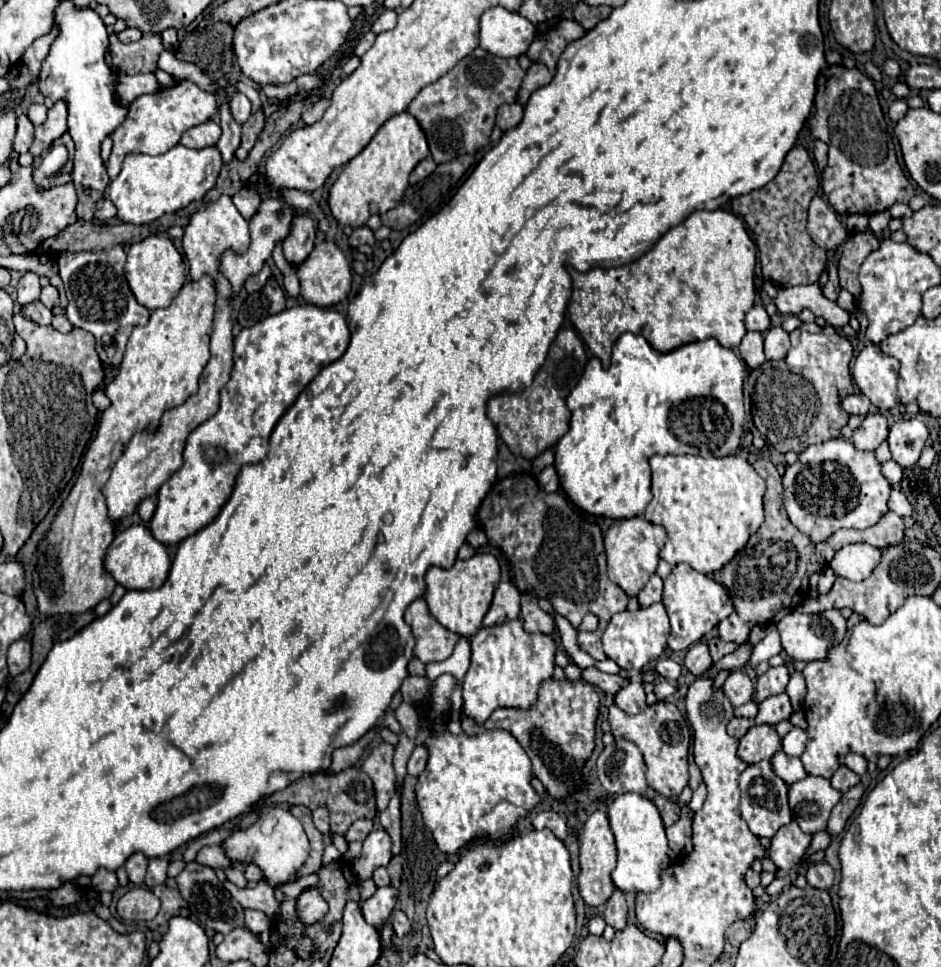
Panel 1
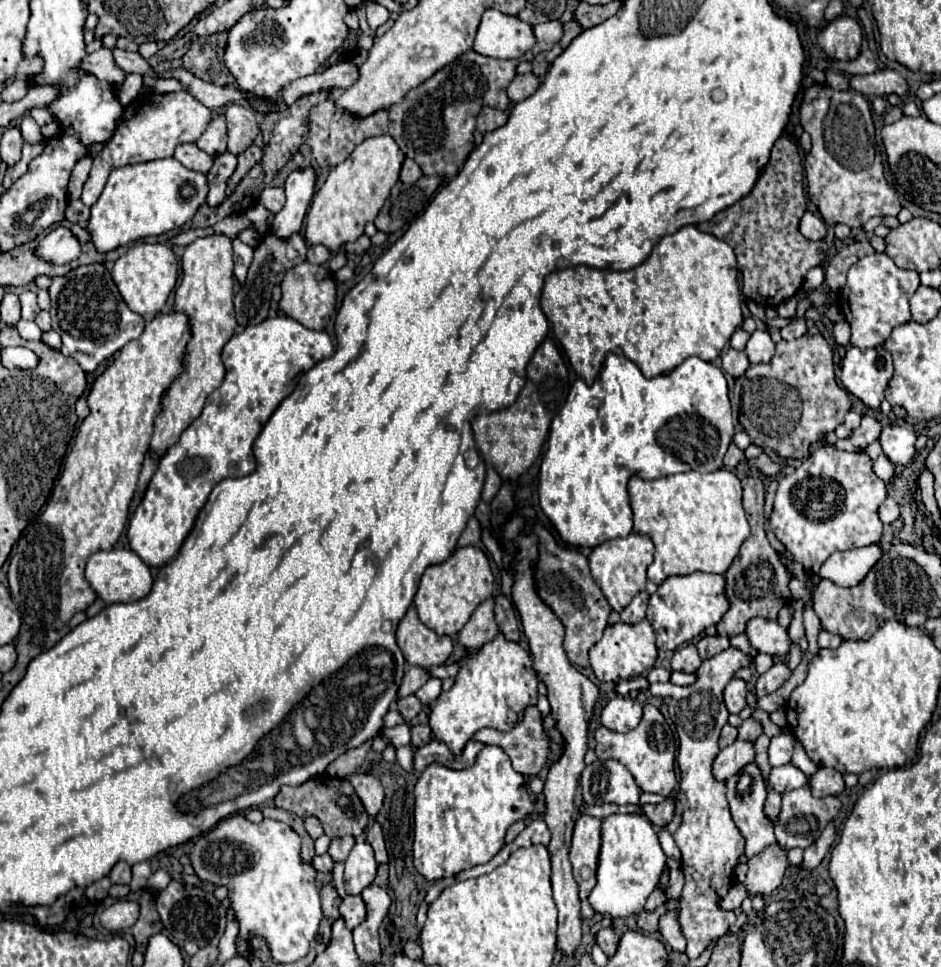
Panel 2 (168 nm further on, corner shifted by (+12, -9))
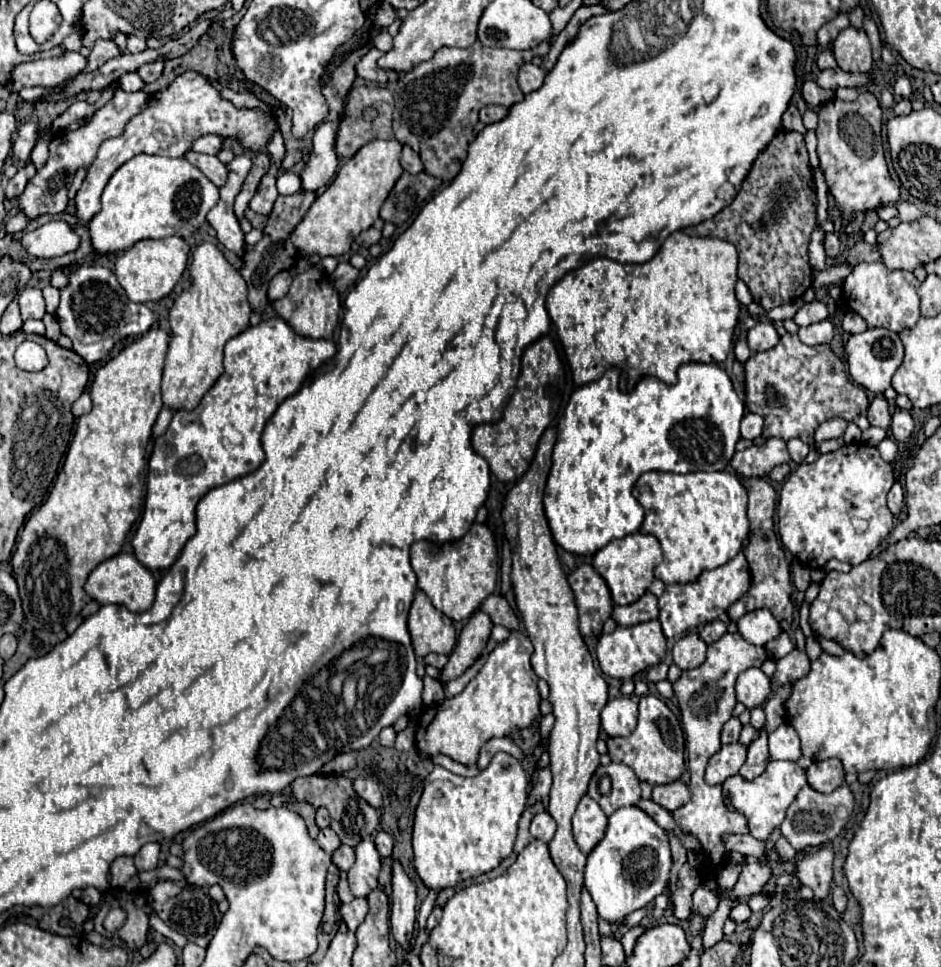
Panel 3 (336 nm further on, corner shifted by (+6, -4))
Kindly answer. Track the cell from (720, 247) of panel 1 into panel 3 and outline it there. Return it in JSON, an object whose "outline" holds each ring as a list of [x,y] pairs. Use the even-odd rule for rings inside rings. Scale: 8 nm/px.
{"outline":[[[681,230],[673,232],[663,246],[659,248],[659,252],[653,256],[653,260],[645,262],[645,264],[621,264],[609,258],[595,258],[591,262],[587,262],[585,266],[567,272],[547,294],[547,312],[557,328],[557,336],[563,344],[565,356],[569,360],[571,372],[573,372],[573,380],[575,384],[587,384],[593,380],[599,380],[603,372],[599,372],[599,366],[603,366],[605,370],[611,366],[617,366],[623,370],[621,374],[621,390],[629,390],[643,374],[651,374],[657,376],[659,380],[667,382],[667,384],[675,384],[675,372],[681,364],[685,362],[723,362],[729,354],[729,348],[733,344],[733,332],[735,332],[735,324],[741,312],[741,304],[735,298],[735,282],[737,282],[737,248],[725,240],[719,238],[711,238],[711,236],[689,236]]]}

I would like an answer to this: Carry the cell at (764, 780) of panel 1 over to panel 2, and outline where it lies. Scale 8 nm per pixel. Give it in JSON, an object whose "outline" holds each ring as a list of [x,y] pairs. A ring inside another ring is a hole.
{"outline":[[[749,763],[737,775],[729,777],[725,781],[725,785],[727,785],[727,799],[729,799],[729,805],[731,805],[731,815],[735,819],[735,825],[741,829],[741,833],[743,833],[743,837],[747,841],[745,855],[747,855],[747,859],[751,859],[753,855],[757,855],[757,851],[763,851],[765,847],[777,843],[775,835],[773,835],[773,825],[763,813],[767,789],[765,789],[765,781],[763,781],[761,769],[755,763]],[[743,777],[747,777],[747,783],[741,783]]]}

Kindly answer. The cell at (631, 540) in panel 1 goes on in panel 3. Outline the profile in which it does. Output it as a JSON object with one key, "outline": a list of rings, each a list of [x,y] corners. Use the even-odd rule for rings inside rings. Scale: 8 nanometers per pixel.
{"outline":[[[633,532],[625,538],[611,540],[605,548],[595,552],[593,556],[593,568],[605,578],[613,602],[617,606],[633,604],[637,598],[641,598],[647,592],[649,584],[653,582],[653,570],[659,562],[663,562],[663,550],[659,546],[659,540],[645,532]]]}

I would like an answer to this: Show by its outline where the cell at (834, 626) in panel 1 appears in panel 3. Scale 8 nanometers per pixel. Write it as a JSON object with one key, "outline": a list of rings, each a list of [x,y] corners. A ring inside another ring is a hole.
{"outline":[[[767,608],[747,612],[747,614],[737,622],[737,628],[739,628],[739,634],[741,634],[747,642],[759,644],[759,646],[763,646],[763,644],[779,638],[779,634],[781,634],[779,622],[775,620],[775,616],[773,616]]]}

